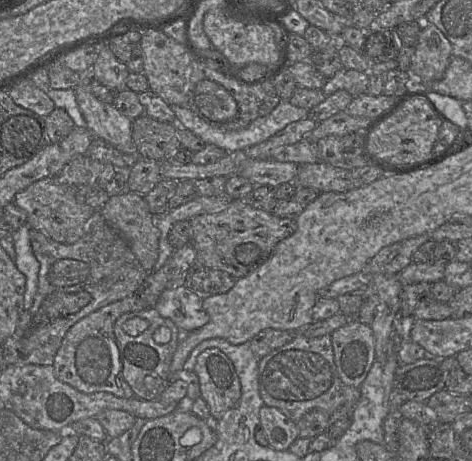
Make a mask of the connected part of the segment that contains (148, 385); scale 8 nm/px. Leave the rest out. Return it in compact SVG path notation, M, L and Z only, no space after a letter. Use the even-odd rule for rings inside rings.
M149 307L121 315L115 322L114 334L120 352L122 375L132 388L135 397L142 400L159 399L171 382L171 363L184 333L179 330L172 320L161 316L155 307ZM133 317L140 317L149 322L149 327L138 336L131 336L124 330L124 324ZM161 326L166 326L171 330L171 340L166 344L158 344L153 338L154 331Z

